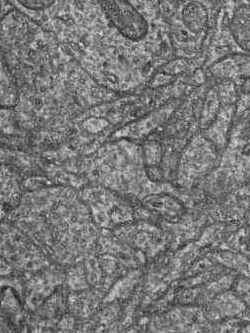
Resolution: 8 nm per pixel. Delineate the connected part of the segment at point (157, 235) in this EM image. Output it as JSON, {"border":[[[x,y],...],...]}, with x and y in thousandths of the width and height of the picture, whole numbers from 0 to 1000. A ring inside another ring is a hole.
{"border":[[[536,664],[472,679],[448,709],[572,757],[596,787],[676,751],[672,703],[628,673]]]}

